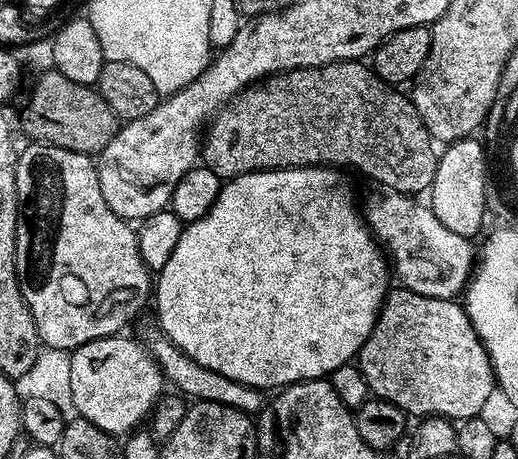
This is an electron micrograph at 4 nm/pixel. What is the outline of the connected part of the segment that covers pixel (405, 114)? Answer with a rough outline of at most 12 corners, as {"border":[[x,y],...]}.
{"border":[[367,62],[282,71],[207,124],[221,181],[361,171],[420,197],[440,164]]}

